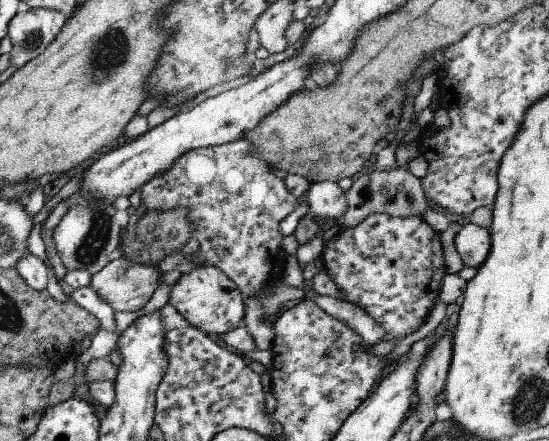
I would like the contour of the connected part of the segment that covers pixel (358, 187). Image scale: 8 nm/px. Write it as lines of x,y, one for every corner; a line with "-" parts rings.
395,167
390,170
370,169
368,172
359,175
357,179
352,180
349,190
344,193
345,213
337,219
336,223
343,229
359,225
367,215
380,213
389,217
419,217
423,220
424,213
429,203
425,199
420,178
411,175
402,167

